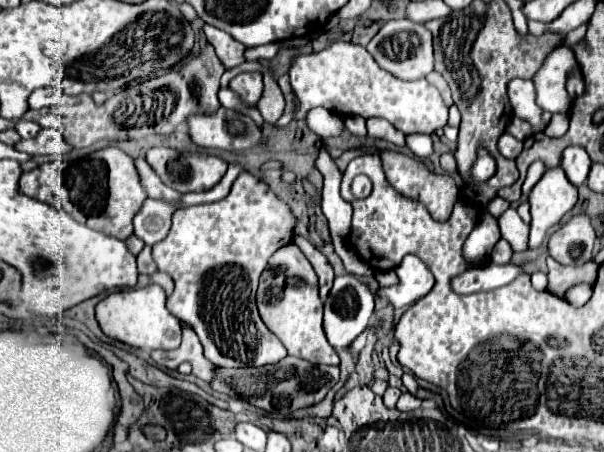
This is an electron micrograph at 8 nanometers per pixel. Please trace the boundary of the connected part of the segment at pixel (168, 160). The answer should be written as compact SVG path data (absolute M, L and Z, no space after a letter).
M167 147L149 149L147 163L167 187L179 189L181 193L207 191L215 187L227 171L227 163L221 157L179 153Z

